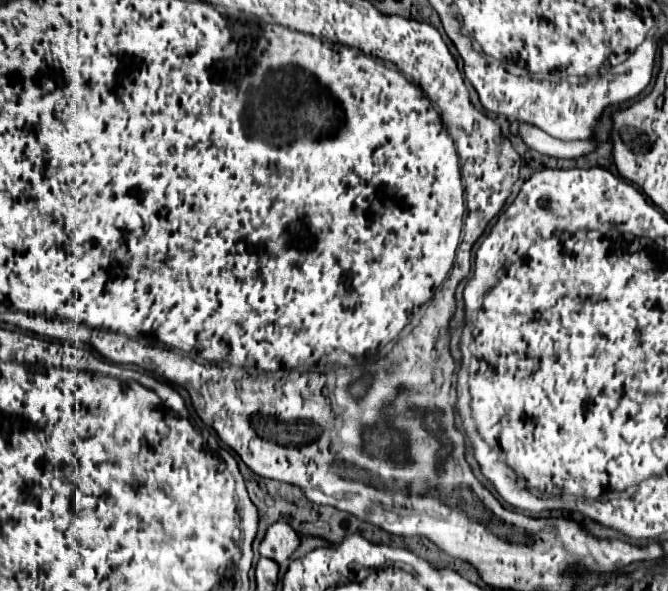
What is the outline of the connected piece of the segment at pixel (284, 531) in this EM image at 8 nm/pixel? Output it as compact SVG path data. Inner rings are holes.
M275 523L269 527L265 539L259 545L261 557L269 557L275 563L287 561L299 547L299 535L287 523Z

